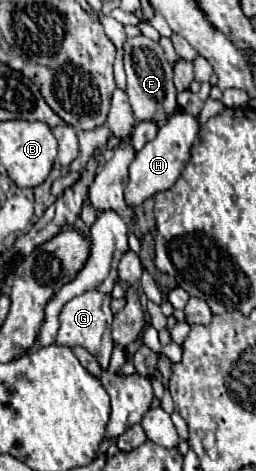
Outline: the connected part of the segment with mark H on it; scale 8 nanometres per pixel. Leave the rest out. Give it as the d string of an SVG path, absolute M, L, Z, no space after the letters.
M184 112L174 114L174 118L168 120L166 126L162 126L156 134L154 140L150 140L140 152L136 152L136 158L132 160L130 168L128 168L128 186L124 190L124 202L134 208L140 206L146 198L152 198L156 192L170 188L170 184L174 184L174 180L178 180L186 160L190 158L190 148L192 144L198 140L198 116L190 116Z

